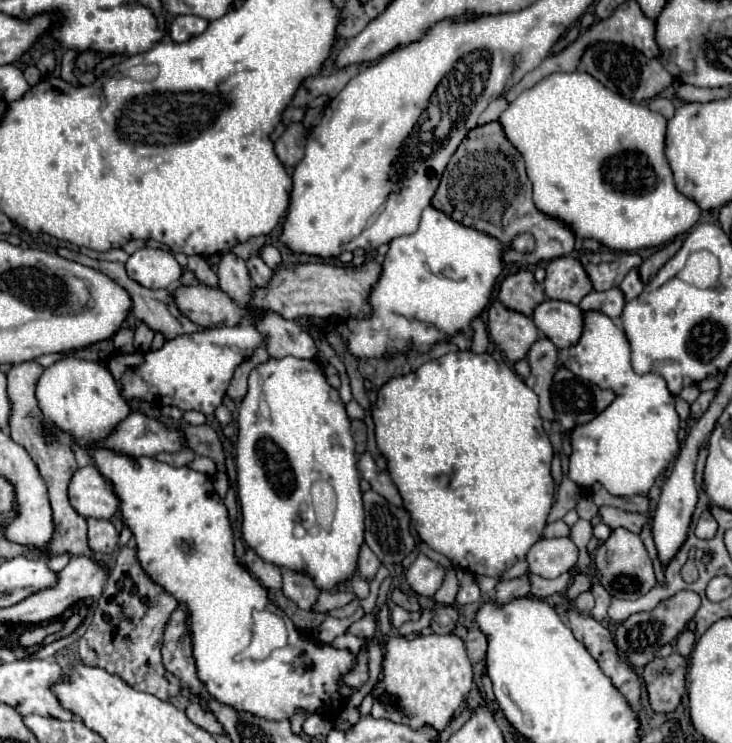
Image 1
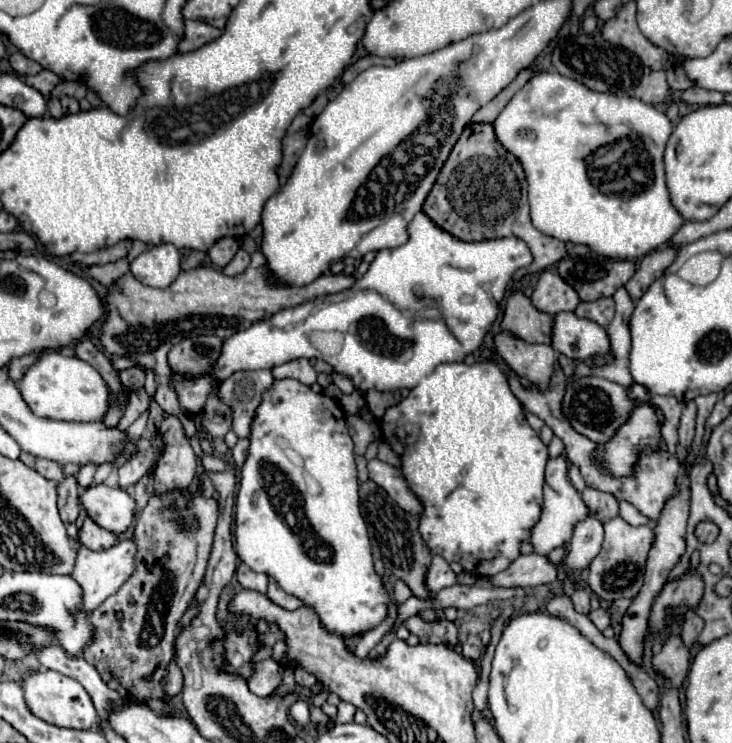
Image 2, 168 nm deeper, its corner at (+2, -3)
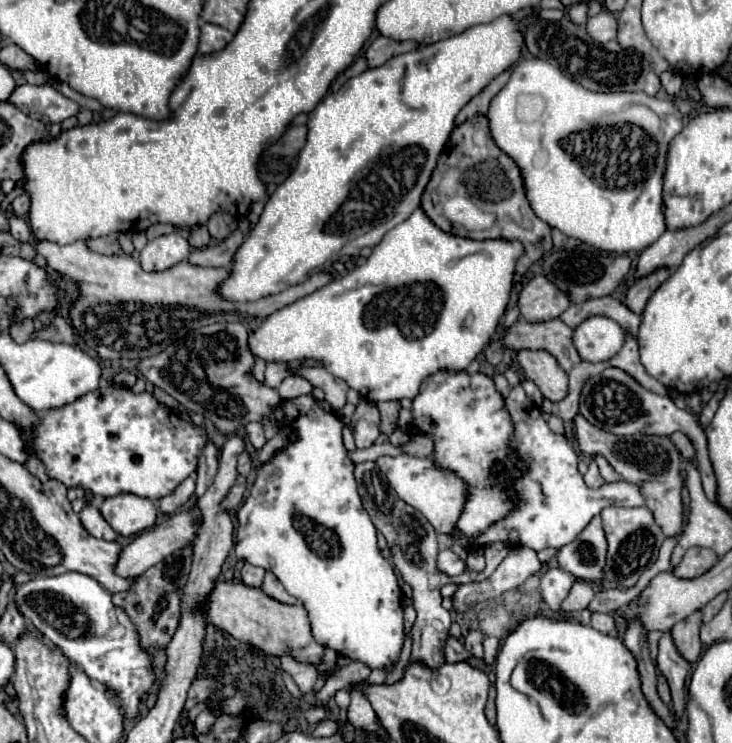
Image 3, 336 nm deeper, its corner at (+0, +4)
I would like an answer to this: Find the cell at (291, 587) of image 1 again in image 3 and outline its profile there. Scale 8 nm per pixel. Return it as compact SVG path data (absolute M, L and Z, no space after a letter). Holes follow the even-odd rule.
M268 571L266 577L264 577L264 583L262 583L262 591L270 597L274 597L276 601L280 603L296 603L296 597L292 597L290 593L286 593L286 589L282 587L282 583Z

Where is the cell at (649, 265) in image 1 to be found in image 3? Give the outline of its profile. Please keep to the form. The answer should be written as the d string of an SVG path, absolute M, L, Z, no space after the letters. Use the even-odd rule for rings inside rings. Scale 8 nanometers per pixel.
M660 267L656 269L654 273L642 277L642 279L636 279L630 287L628 287L628 293L626 293L626 305L634 311L634 313L642 313L644 311L644 305L648 301L648 297L654 293L654 289L658 289L660 283L664 283L666 279L670 277L670 269L666 267Z

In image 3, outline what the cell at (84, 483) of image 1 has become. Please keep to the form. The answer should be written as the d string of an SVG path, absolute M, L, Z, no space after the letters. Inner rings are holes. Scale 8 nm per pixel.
M132 493L106 497L100 503L100 513L112 525L112 529L122 537L136 535L152 527L156 521L154 503L146 497L134 497Z

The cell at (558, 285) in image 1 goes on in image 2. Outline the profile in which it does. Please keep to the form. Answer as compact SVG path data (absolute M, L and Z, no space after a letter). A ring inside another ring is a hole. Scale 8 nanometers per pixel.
M550 270L542 272L530 300L534 308L552 316L556 316L558 312L574 312L574 308L580 302L574 288L564 284L564 280L560 280L560 276L556 276L556 272Z

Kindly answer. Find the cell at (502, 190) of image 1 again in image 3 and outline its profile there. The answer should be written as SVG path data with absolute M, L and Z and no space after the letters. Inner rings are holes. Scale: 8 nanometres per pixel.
M476 115L452 131L452 135L446 143L446 149L440 155L438 167L434 169L432 179L424 191L422 209L442 231L448 231L454 235L462 235L462 237L470 237L470 239L518 239L518 241L522 241L526 251L518 259L518 265L516 265L518 273L526 273L532 263L542 259L542 255L552 249L552 235L550 235L552 229L534 215L534 211L526 199L524 179L520 175L520 169L514 163L514 159L508 157L494 143L494 139L490 135L488 119L484 115ZM456 195L478 197L484 203L484 211L496 215L496 219L498 219L496 225L490 229L484 229L484 231L468 231L462 225L450 223L444 217L442 207L448 199L452 199Z

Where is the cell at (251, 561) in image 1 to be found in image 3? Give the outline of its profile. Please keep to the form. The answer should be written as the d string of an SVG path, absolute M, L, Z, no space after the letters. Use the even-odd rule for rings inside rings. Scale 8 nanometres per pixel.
M244 563L242 569L240 569L242 583L244 585L250 585L250 587L260 587L262 581L264 581L264 575L266 575L266 569L256 567L256 565L250 565L250 563Z

